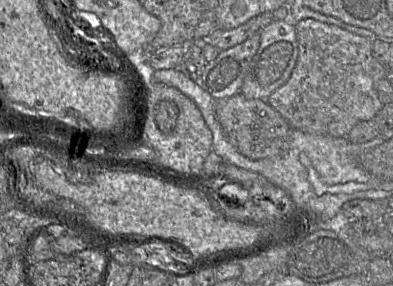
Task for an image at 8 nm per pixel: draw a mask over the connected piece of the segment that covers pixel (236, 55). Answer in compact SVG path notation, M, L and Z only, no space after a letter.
M260 33L229 49L221 50L196 81L214 99L221 100L240 92L250 62L260 45Z

